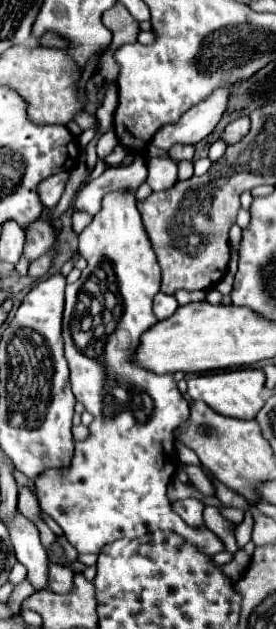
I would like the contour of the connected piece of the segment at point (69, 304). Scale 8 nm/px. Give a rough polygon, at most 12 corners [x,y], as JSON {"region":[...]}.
{"region":[[109,192],[67,284],[73,394],[95,416],[35,480],[79,554],[173,530],[189,404],[131,354],[161,268],[135,192]]}

